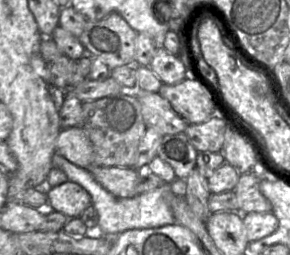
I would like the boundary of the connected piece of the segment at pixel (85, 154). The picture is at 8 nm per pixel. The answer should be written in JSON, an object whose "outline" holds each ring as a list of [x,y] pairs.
{"outline":[[[80,126],[61,129],[55,142],[55,152],[84,169],[94,164],[92,144]]]}

